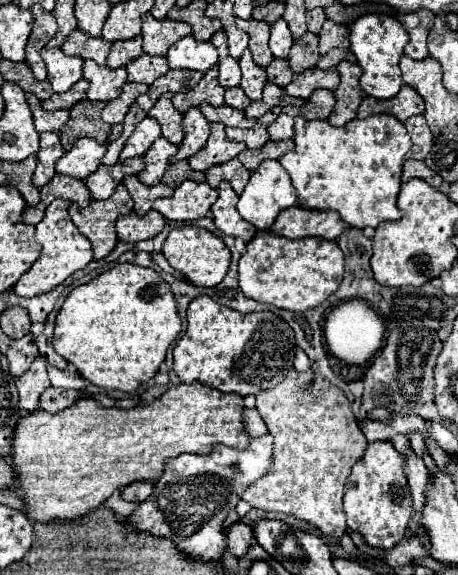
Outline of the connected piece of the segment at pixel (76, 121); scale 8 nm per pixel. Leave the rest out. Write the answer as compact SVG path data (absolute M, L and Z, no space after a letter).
M85 98L69 110L69 114L71 114L69 122L65 126L61 126L61 130L59 130L65 152L71 150L79 138L93 138L101 144L107 144L111 126L101 120L103 108L105 108L103 102L93 102L93 100Z

